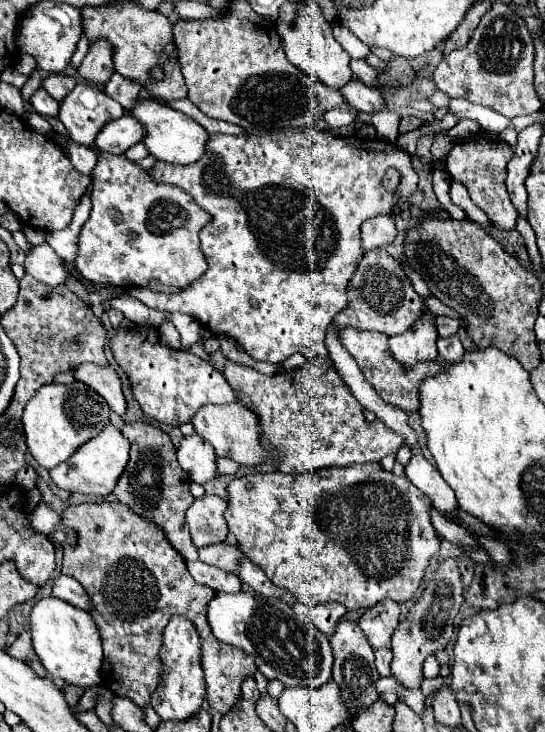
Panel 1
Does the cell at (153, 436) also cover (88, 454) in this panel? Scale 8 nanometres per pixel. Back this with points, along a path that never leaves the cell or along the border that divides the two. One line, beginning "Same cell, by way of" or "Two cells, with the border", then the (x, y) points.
Two cells, with the border (112, 493), (130, 459), (130, 443), (121, 433), (121, 430)

